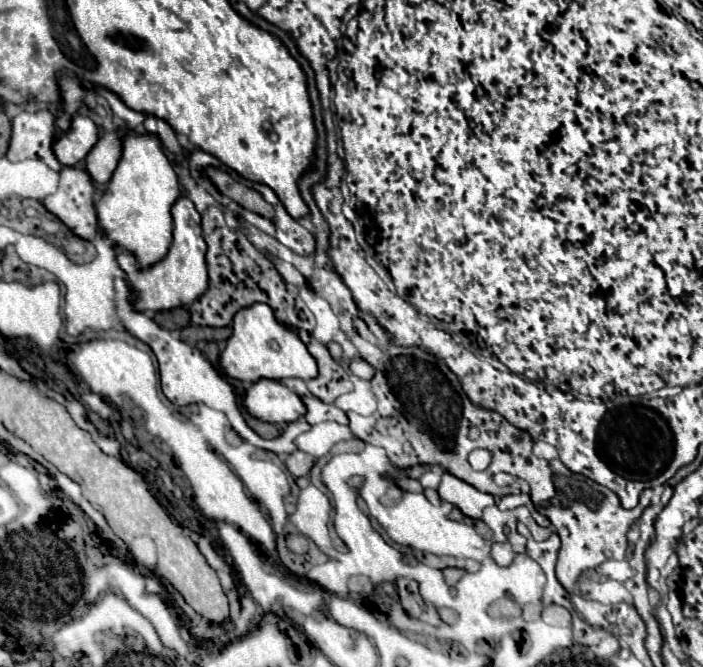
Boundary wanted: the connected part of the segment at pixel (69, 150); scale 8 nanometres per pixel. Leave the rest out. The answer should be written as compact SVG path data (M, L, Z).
M77 113L71 119L71 127L55 137L53 153L61 165L79 167L95 143L97 143L95 123L87 115Z

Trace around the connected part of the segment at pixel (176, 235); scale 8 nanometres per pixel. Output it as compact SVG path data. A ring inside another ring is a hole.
M181 197L173 205L173 243L165 259L155 263L149 269L139 269L137 261L131 253L117 253L117 263L125 271L125 281L135 289L135 309L139 311L169 311L175 307L187 307L191 305L199 295L207 291L209 275L207 275L207 263L205 263L205 251L207 245L201 237L201 215L197 213L191 199Z

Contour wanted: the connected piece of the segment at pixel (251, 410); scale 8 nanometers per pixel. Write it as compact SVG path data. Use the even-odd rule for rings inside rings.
M259 379L255 381L243 397L243 407L255 419L267 423L291 423L305 415L305 405L299 395L285 387L281 381Z

